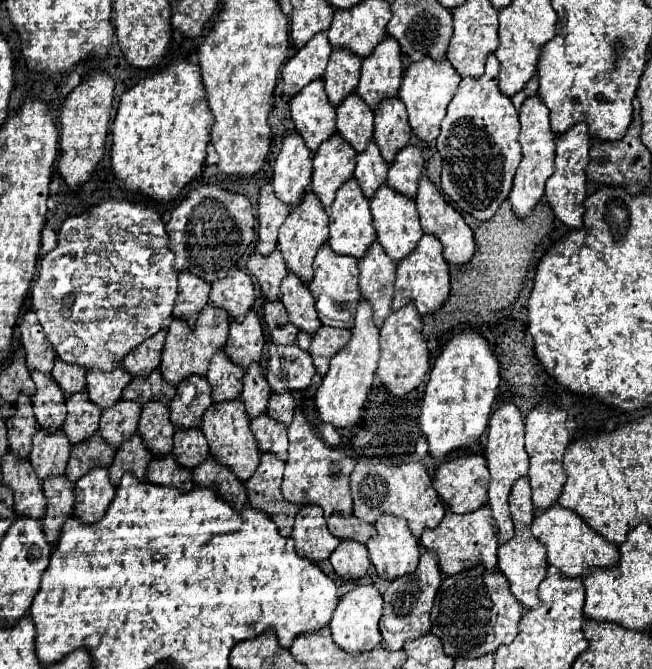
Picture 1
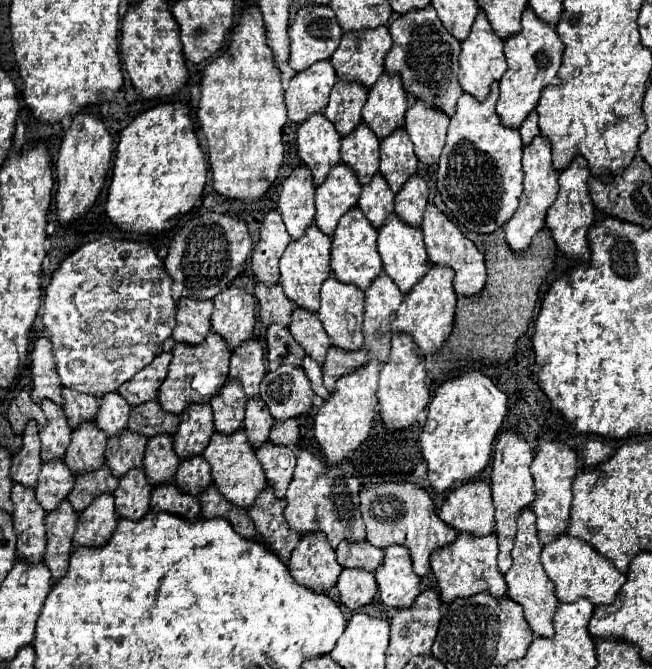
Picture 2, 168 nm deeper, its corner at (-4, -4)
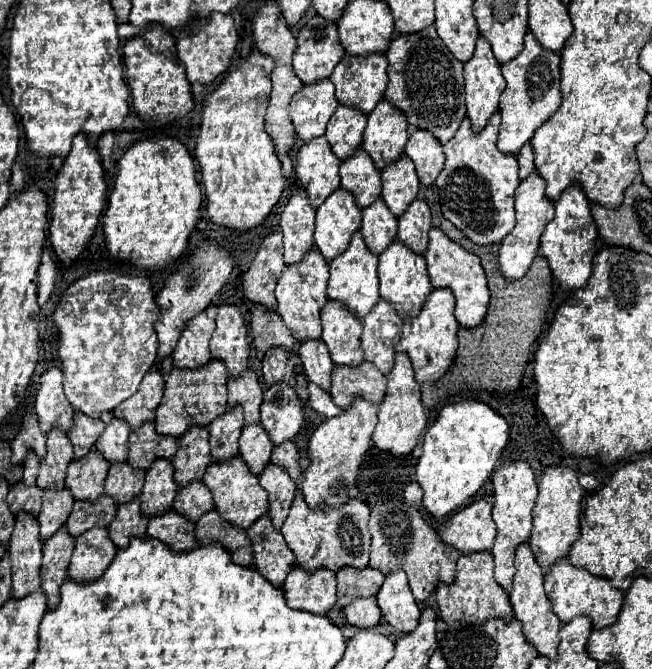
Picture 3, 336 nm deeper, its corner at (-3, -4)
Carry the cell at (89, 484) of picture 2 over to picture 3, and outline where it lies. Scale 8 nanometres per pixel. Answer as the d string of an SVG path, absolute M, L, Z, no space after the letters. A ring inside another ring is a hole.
M102 494L98 500L90 502L90 500L76 500L74 508L70 512L68 518L68 530L70 534L76 538L80 536L80 532L96 526L96 524L110 524L114 514L116 514L116 500Z

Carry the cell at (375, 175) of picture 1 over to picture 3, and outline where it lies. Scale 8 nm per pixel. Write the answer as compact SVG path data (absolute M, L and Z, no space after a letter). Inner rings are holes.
M376 198L370 206L362 208L362 236L366 246L380 254L394 238L396 238L398 222L396 216L392 216L390 208L384 204L382 198Z

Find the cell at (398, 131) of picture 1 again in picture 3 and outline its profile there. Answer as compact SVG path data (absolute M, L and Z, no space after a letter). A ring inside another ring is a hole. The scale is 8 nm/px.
M406 154L382 170L382 198L394 216L400 216L400 212L408 208L418 190L420 180L416 176L412 160L408 160Z

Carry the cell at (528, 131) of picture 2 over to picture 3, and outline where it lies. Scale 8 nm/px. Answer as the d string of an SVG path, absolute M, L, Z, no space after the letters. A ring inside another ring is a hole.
M526 142L518 152L518 164L520 164L520 178L526 178L530 172L534 172L534 154L530 148L530 142Z

